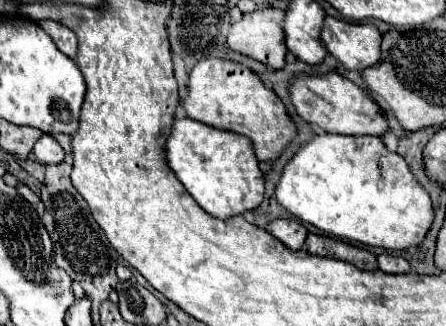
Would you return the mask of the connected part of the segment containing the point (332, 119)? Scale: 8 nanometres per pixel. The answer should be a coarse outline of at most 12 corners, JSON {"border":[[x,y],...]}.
{"border":[[338,72],[290,84],[298,116],[326,132],[384,136],[380,106]]}

